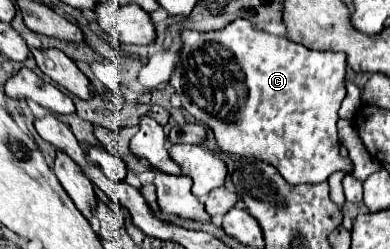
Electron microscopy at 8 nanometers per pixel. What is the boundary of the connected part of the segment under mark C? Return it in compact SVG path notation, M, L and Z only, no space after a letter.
M236 19L222 31L184 31L180 63L170 85L182 99L182 107L214 133L224 153L254 157L274 165L280 175L292 183L322 183L334 171L352 171L352 163L340 157L336 135L338 109L346 97L346 57L332 51L314 51L290 39L274 37L252 27L246 19Z

